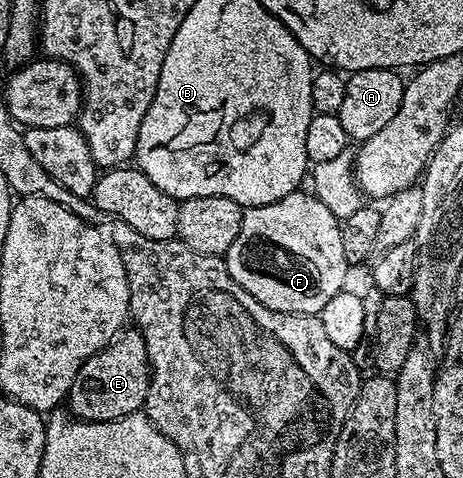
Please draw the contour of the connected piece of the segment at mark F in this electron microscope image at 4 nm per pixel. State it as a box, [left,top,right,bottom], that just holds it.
[223,192,351,315]

